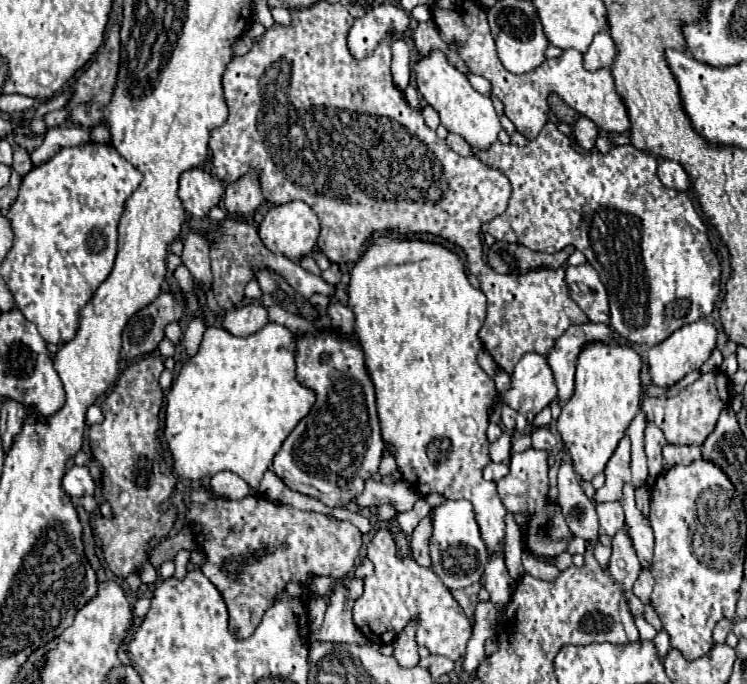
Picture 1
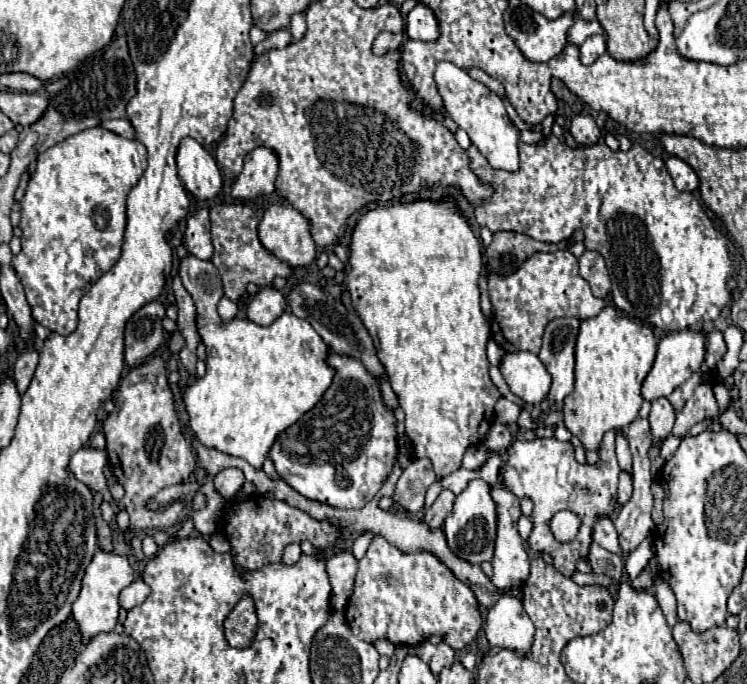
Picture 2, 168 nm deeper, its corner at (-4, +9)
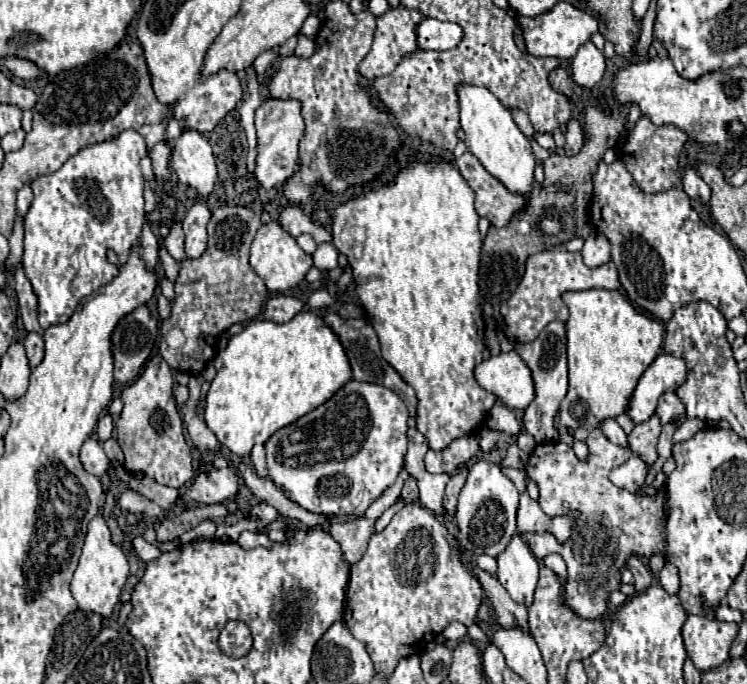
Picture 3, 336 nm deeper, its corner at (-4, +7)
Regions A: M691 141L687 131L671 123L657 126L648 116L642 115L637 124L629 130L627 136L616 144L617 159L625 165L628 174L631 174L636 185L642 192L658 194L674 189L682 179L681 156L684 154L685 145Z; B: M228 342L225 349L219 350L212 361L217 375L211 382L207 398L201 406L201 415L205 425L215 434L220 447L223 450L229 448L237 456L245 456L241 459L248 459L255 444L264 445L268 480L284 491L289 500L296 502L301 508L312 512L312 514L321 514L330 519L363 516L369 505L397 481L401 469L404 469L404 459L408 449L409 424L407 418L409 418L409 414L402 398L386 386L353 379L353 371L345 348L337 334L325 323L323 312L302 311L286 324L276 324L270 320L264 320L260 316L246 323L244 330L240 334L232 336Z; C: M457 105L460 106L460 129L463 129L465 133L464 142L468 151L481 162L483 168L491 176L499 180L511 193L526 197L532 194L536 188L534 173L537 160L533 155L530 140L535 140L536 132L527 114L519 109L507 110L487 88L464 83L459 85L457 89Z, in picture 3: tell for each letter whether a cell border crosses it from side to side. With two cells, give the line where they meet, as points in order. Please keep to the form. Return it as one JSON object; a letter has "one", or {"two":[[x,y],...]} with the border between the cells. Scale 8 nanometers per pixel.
{"A":"one","B":{"two":[[352,379],[347,381],[315,409],[280,427],[263,444]]},"C":{"two":[[510,111],[509,113],[514,123],[529,140]]}}

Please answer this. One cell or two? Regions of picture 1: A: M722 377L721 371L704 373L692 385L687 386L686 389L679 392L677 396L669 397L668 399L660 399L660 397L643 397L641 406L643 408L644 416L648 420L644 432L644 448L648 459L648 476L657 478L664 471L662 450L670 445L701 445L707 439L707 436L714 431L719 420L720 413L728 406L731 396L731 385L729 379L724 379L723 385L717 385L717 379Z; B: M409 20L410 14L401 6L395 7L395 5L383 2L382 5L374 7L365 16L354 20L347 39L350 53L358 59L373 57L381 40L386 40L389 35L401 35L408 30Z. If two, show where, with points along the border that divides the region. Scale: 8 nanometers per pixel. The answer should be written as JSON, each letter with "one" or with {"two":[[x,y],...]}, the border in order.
{"A":{"two":[[648,421],[652,420],[654,422],[668,443]]},"B":"one"}

